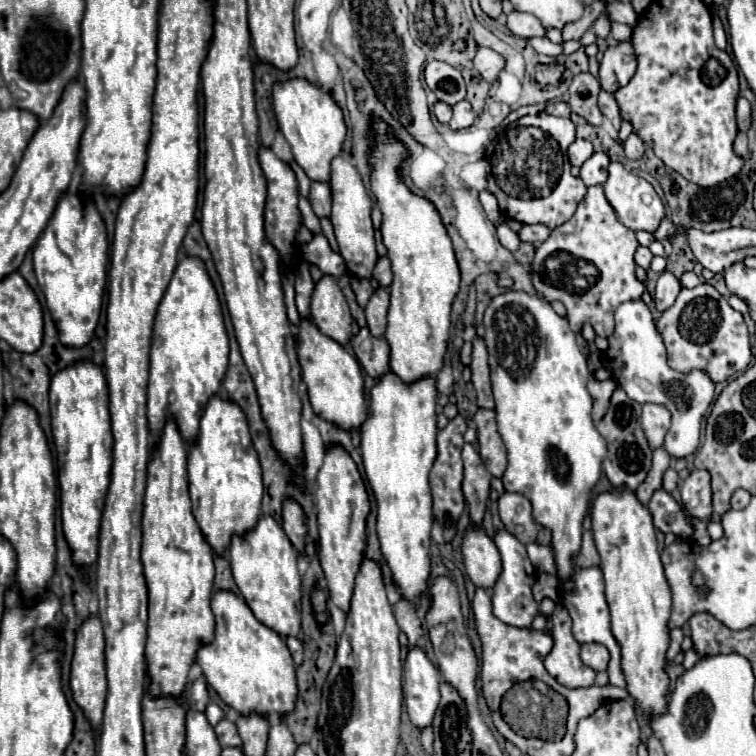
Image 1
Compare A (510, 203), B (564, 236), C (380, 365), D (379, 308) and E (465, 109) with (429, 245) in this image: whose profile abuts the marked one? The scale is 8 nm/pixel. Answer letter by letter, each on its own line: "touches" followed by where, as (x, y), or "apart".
A: apart
B: apart
C: touches (389, 353)
D: touches (387, 312)
E: apart

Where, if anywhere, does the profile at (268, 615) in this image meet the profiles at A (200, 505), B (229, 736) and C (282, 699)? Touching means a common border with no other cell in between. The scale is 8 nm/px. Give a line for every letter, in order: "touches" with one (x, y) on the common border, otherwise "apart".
A: touches (242, 534)
B: apart
C: touches (257, 618)

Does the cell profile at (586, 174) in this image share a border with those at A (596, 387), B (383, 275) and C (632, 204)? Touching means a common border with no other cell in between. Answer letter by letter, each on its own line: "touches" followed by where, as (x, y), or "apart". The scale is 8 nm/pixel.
A: apart
B: apart
C: touches (607, 173)

